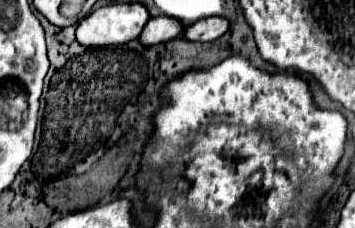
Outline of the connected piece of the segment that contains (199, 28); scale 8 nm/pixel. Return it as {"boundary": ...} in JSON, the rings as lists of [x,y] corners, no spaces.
{"boundary":[[[211,16],[187,26],[183,32],[183,38],[189,42],[213,42],[221,38],[227,30],[229,30],[229,22],[225,18]]]}

